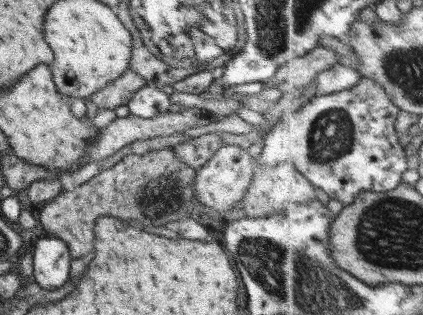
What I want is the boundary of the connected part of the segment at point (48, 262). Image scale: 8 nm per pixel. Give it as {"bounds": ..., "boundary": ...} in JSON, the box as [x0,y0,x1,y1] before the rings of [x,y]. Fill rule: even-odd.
{"bounds":[33,235,70,290],"boundary":[[[50,235],[36,241],[33,256],[35,284],[44,290],[54,290],[68,280],[70,250],[62,239]]]}

